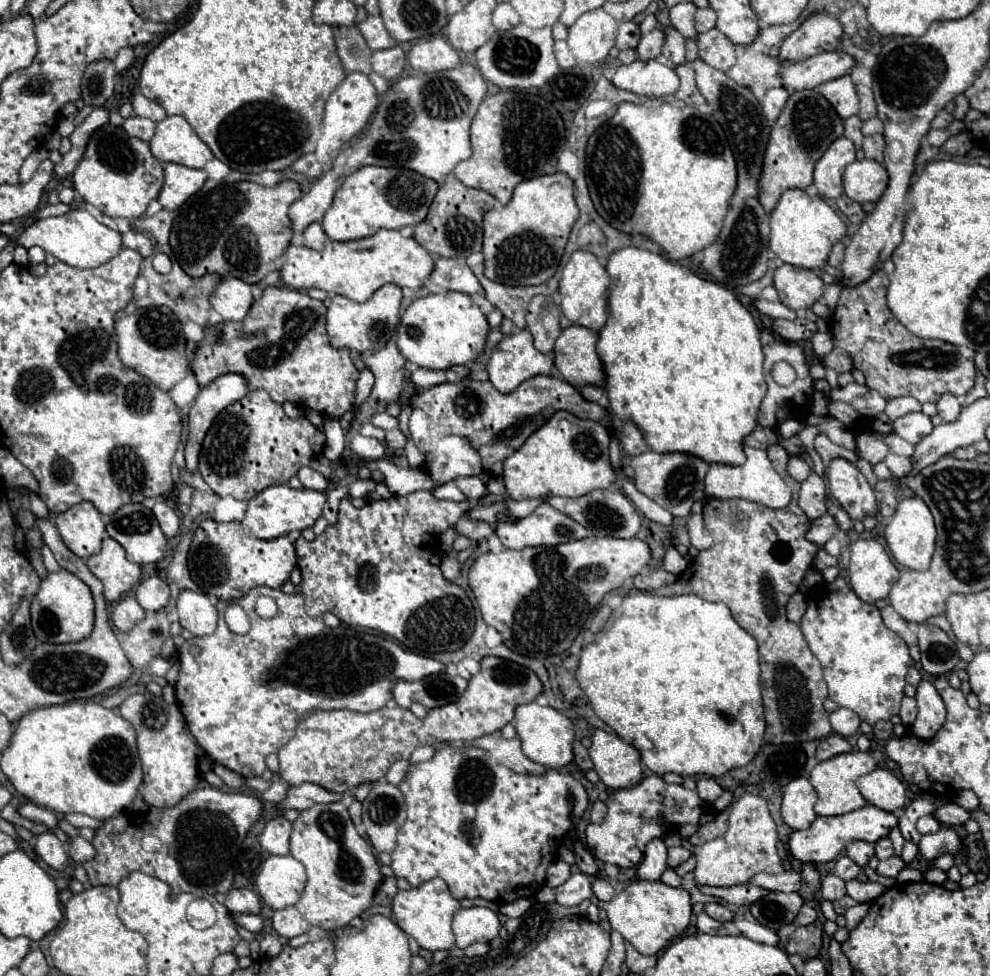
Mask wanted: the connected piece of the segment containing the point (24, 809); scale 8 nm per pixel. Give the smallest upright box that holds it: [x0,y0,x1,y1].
[18,802,54,828]

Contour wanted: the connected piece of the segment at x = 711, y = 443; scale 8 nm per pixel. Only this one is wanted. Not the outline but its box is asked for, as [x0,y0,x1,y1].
[598,248,766,466]

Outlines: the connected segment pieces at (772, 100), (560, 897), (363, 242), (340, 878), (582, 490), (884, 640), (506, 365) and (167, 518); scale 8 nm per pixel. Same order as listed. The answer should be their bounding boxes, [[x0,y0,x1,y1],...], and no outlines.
[[762,88,788,122],[556,872,592,906],[280,230,432,302],[290,802,382,932],[504,412,616,500],[800,576,912,724],[486,330,552,394],[152,500,180,538]]

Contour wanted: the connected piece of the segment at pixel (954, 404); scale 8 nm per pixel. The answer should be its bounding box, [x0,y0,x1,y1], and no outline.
[936,394,962,422]

